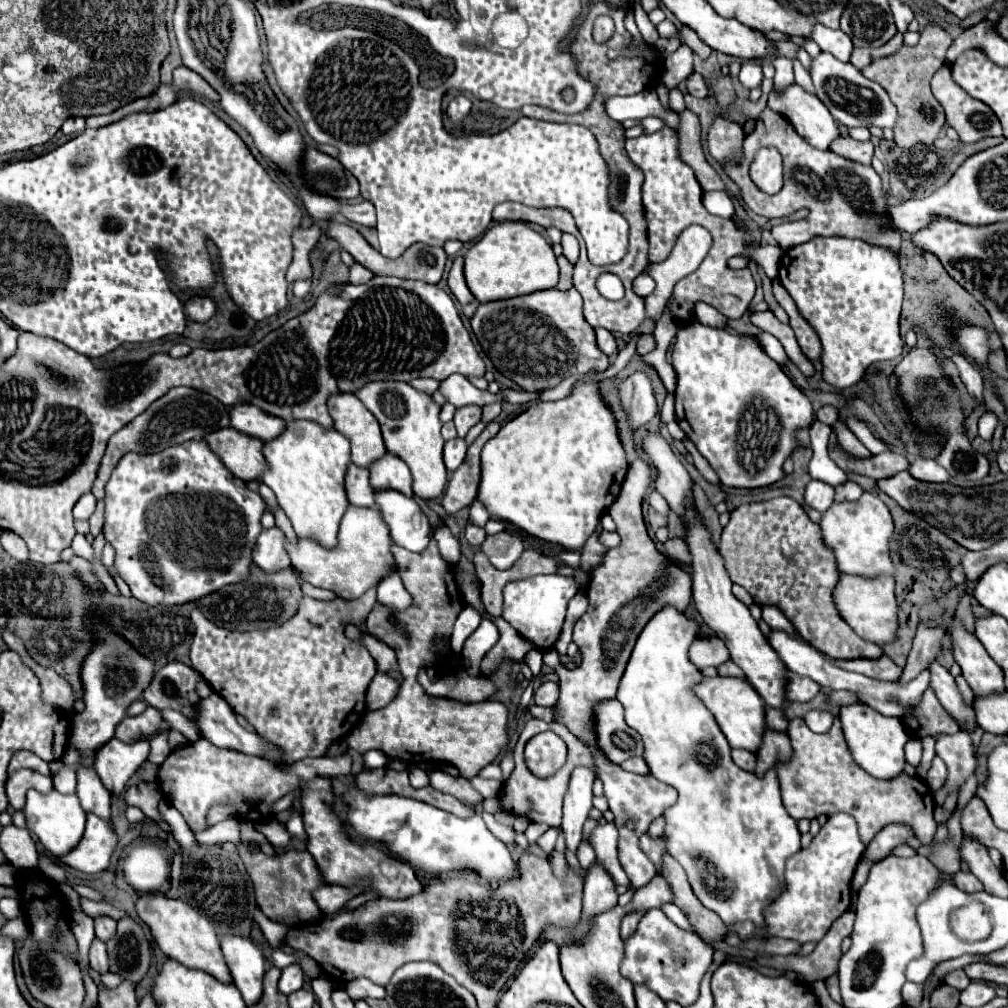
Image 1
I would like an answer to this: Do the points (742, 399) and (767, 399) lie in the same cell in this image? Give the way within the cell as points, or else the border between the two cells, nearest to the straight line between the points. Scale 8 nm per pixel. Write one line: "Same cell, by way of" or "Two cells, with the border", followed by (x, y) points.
Same cell, by way of (756, 392)

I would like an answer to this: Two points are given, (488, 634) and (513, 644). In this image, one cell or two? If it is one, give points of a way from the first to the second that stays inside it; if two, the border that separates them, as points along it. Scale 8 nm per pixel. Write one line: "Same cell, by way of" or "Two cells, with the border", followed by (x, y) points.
Two cells, with the border (481, 675), (480, 668), (484, 656), (486, 656), (486, 654), (498, 643), (498, 640), (500, 639), (499, 628), (491, 620), (483, 619)

